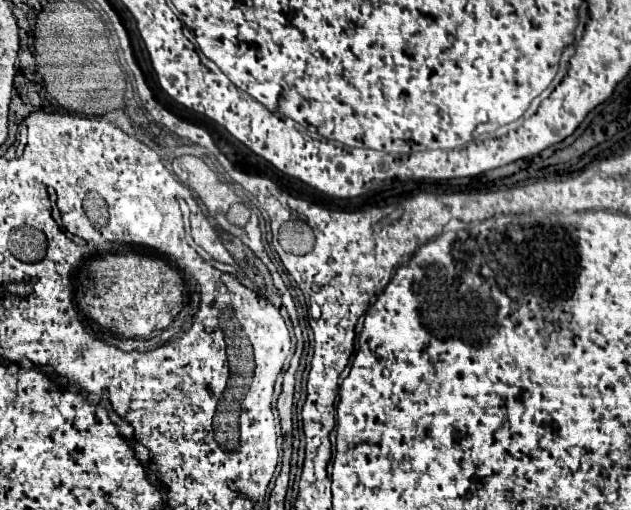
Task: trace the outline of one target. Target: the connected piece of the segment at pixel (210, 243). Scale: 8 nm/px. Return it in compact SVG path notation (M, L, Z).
M195 198L185 200L191 208L191 230L193 230L193 240L197 242L197 246L201 246L207 254L211 254L213 260L219 262L233 262L231 254L225 250L225 246L219 242L215 228L209 224L209 220L205 218L205 214L201 212L201 208L197 206Z

